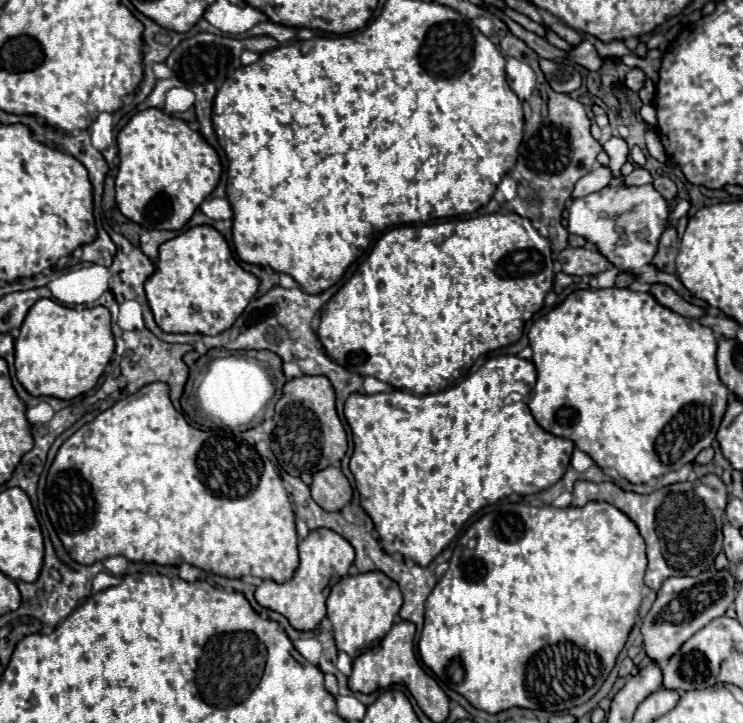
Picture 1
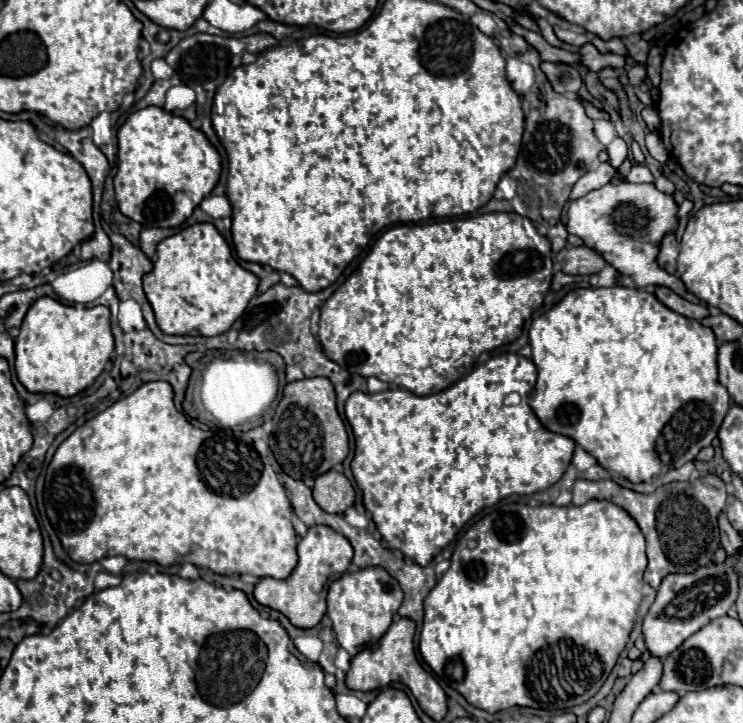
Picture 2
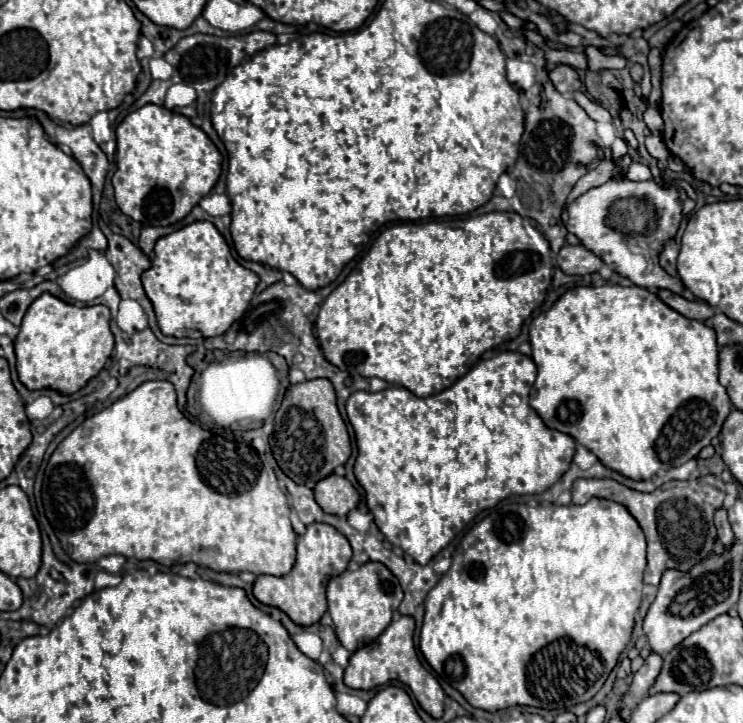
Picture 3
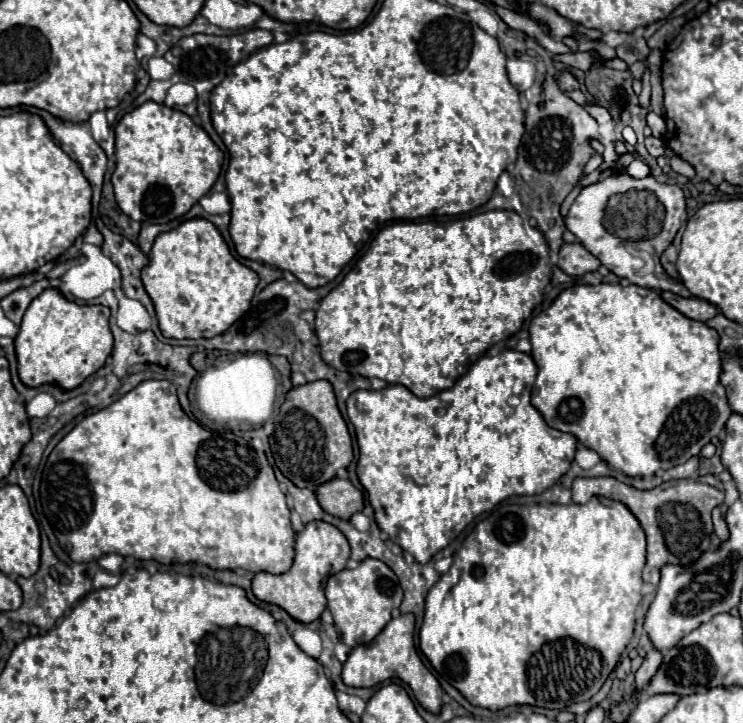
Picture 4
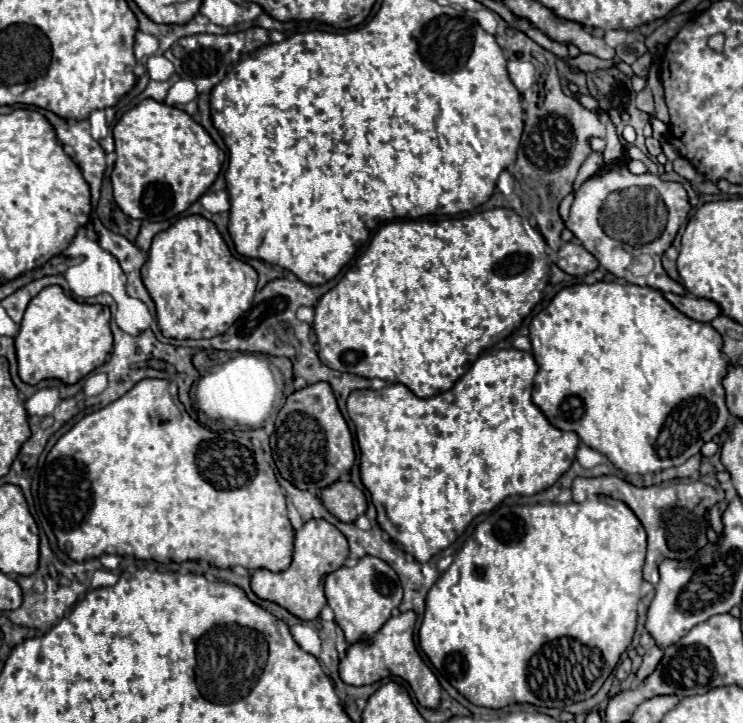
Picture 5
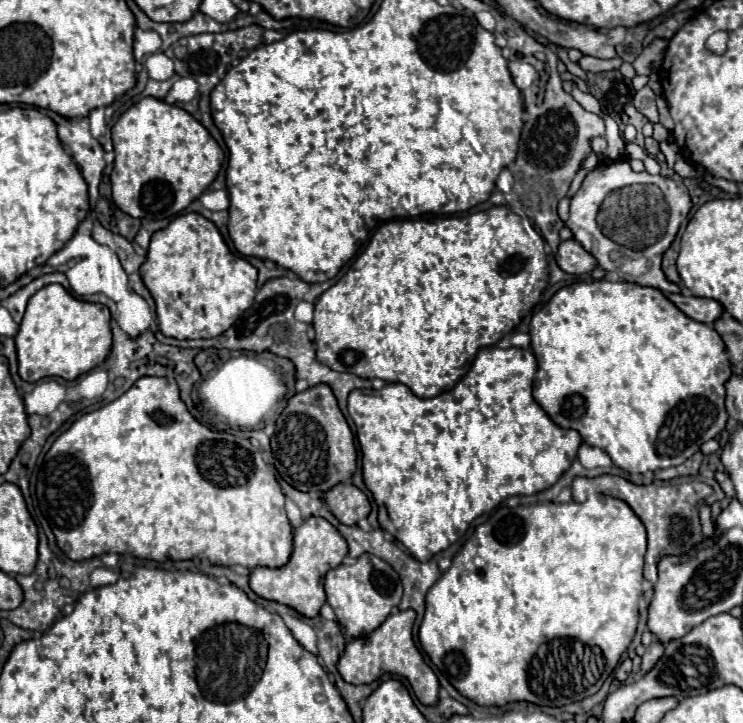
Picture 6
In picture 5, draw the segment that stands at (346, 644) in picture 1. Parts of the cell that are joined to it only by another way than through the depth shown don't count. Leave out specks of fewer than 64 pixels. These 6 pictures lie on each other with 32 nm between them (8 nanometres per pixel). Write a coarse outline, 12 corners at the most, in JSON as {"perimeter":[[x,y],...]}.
{"perimeter":[[364,556],[326,576],[348,644],[370,640],[402,602],[396,572]]}

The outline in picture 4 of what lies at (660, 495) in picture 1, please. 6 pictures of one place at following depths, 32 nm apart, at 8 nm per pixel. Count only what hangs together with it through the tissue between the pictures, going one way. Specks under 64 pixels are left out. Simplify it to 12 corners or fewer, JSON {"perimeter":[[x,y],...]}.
{"perimeter":[[576,478],[572,500],[622,502],[648,538],[644,582],[710,550],[724,488],[672,480],[636,490]]}

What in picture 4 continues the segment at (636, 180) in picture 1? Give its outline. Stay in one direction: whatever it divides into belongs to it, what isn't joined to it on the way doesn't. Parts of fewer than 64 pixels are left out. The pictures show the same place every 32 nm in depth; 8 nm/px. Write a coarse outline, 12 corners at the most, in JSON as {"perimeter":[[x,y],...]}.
{"perimeter":[[638,160],[626,168],[632,178],[650,176],[650,168]]}

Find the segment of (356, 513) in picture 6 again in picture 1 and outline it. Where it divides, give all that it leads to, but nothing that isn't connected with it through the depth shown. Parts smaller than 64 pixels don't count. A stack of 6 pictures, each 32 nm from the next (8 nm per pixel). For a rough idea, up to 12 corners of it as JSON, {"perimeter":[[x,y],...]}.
{"perimeter":[[336,466],[314,474],[310,492],[324,510],[342,510],[350,482]]}

